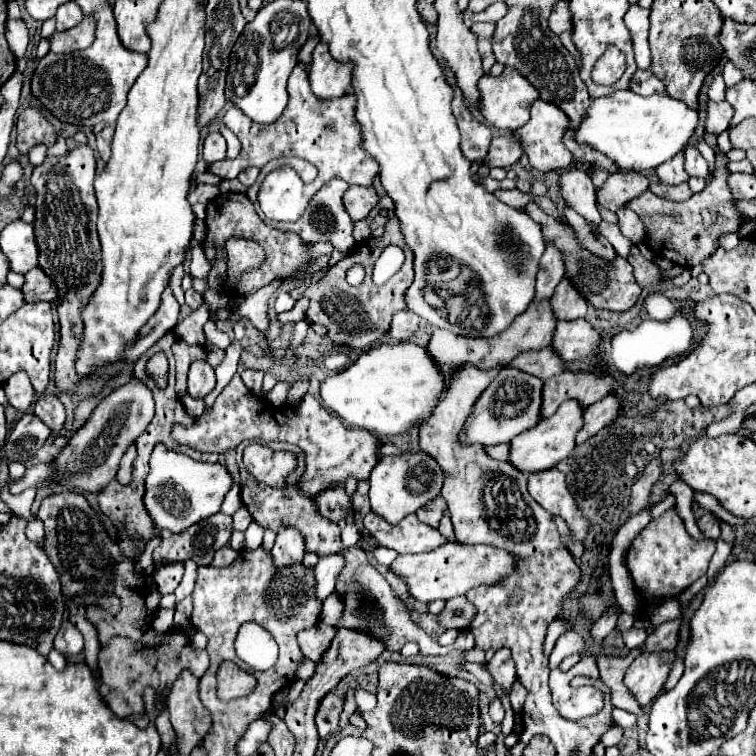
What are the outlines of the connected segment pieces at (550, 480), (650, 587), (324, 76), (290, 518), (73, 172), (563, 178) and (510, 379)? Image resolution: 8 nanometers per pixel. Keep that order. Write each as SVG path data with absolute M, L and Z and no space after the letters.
M554 467L542 473L528 473L528 491L546 511L560 515L570 525L574 539L584 541L588 535L588 521L580 515L576 501L564 483L562 471Z
M674 507L668 509L664 515L652 519L632 541L626 553L626 569L630 571L634 587L642 587L636 589L640 601L644 591L644 617L648 619L648 609L658 605L660 599L676 597L686 587L690 587L696 579L700 579L708 569L708 561L712 553L714 553L714 541L712 539L694 541L686 533L684 523L678 517Z
M318 43L312 57L314 59L310 65L310 87L314 95L320 99L330 99L330 97L340 97L348 93L350 67L338 65L338 61L330 57L326 43Z
M242 441L238 447L236 447L236 461L240 465L240 489L242 489L242 503L244 507L250 511L252 519L256 523L260 523L262 527L270 527L274 531L278 531L280 525L294 525L302 531L304 539L306 539L306 549L308 551L316 551L318 555L326 555L326 553L336 553L336 551L342 551L342 543L340 543L340 527L338 523L332 523L332 521L326 521L326 517L322 517L318 513L318 507L316 507L316 499L302 493L302 489L298 489L298 481L302 481L302 473L306 471L306 463L304 463L304 455L302 455L302 449L298 449L296 445L292 445L286 442L280 441L262 441L262 445L268 445L270 449L286 449L286 451L292 451L296 453L296 459L298 459L298 467L296 471L288 477L288 483L286 487L282 489L272 489L268 485L262 485L260 481L256 481L254 477L250 477L250 473L242 467L242 449L248 445L250 441Z
M74 145L62 157L46 157L42 165L34 167L32 185L36 189L36 221L38 221L38 251L40 267L58 285L62 301L58 303L60 319L60 347L54 363L54 381L62 391L72 391L80 377L74 373L74 355L82 339L82 319L80 309L86 305L88 297L100 283L102 255L100 241L96 233L96 199L94 181L96 159L88 145Z
M566 169L560 175L560 185L560 193L570 207L574 207L590 223L600 223L600 213L596 209L596 189L588 173Z
M504 367L500 375L490 383L490 387L476 401L472 415L466 419L466 425L460 433L462 443L482 443L498 445L510 443L516 435L532 429L540 421L542 407L542 379L522 373L514 367Z

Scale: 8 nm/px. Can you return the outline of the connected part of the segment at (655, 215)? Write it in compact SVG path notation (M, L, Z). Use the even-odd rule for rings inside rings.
M718 153L716 171L714 171L712 179L706 183L702 193L692 195L688 201L674 203L674 201L668 201L664 197L658 197L654 193L646 191L644 195L632 199L632 203L626 205L630 209L634 209L640 215L640 219L644 221L644 229L648 235L644 241L658 257L666 257L672 263L682 265L682 267L694 267L694 265L702 263L708 255L714 253L716 241L722 233L740 231L740 227L750 219L734 207L734 197L726 183L728 163L729 159L726 159L726 155Z

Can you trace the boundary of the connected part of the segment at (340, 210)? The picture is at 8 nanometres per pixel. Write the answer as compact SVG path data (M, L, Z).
M330 179L310 201L308 209L304 211L302 219L298 219L296 223L288 223L288 231L294 231L300 235L300 239L304 243L318 243L318 241L326 241L326 243L332 243L338 251L346 253L350 251L350 247L354 245L354 237L352 237L352 229L354 229L354 223L350 221L348 213L346 213L346 207L344 207L344 193L348 189L348 183L342 181L342 179Z

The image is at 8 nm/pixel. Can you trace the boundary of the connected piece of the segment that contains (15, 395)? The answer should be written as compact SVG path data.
M18 371L14 373L4 385L4 391L6 391L6 397L8 397L8 403L18 409L18 411L28 411L34 403L36 403L36 391L34 387L30 385L30 379L26 373Z

